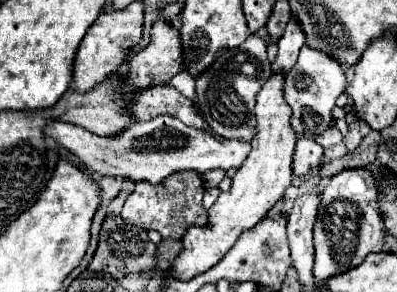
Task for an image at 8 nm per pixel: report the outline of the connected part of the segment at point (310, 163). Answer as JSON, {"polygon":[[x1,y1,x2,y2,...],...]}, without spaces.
{"polygon":[[301,137,295,147,295,157,293,157,293,173,295,175,307,175,311,169,317,169,323,161,323,147,313,141]]}

